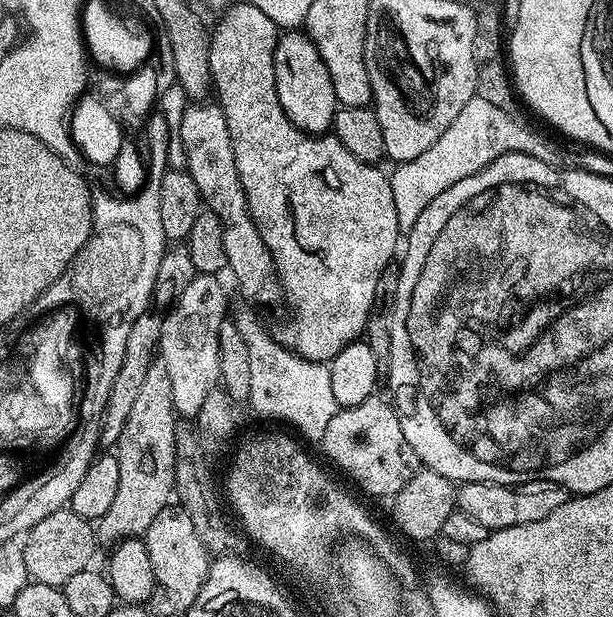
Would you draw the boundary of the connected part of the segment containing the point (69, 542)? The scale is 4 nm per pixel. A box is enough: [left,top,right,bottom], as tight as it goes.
[24,508,96,588]

